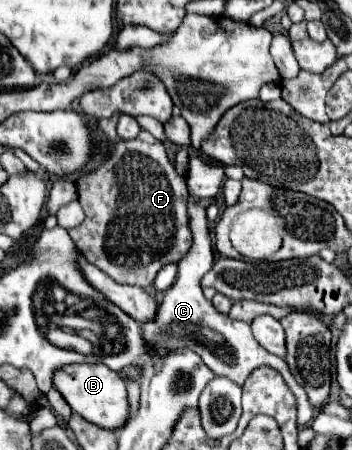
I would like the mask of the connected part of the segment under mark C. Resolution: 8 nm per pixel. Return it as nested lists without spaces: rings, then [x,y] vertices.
[[[190,157],[190,171],[186,177],[188,189],[190,189],[190,199],[188,199],[188,215],[190,215],[190,229],[194,235],[194,243],[190,247],[190,251],[184,255],[184,259],[178,265],[178,279],[176,283],[164,293],[162,303],[156,309],[156,317],[148,323],[142,325],[142,333],[144,333],[144,341],[148,345],[148,349],[152,353],[158,351],[172,351],[172,349],[180,349],[180,347],[188,347],[192,351],[196,351],[202,361],[216,373],[216,375],[224,375],[236,383],[244,383],[246,377],[262,365],[268,365],[272,369],[276,369],[282,377],[284,383],[288,385],[288,389],[292,389],[294,397],[296,397],[296,407],[298,407],[298,425],[304,427],[312,421],[314,417],[314,407],[310,405],[304,389],[296,383],[296,379],[292,377],[292,373],[288,371],[288,365],[284,359],[280,359],[278,355],[268,353],[252,335],[252,329],[248,323],[244,321],[234,321],[228,315],[222,315],[214,309],[214,305],[204,297],[202,287],[200,287],[200,279],[204,277],[204,273],[208,273],[208,269],[212,269],[214,265],[214,253],[212,253],[212,241],[208,235],[208,221],[206,221],[206,209],[204,207],[196,207],[194,203],[198,199],[204,197],[214,197],[220,191],[220,185],[224,181],[224,169],[222,167],[210,167],[206,163],[202,163],[198,157]]]

